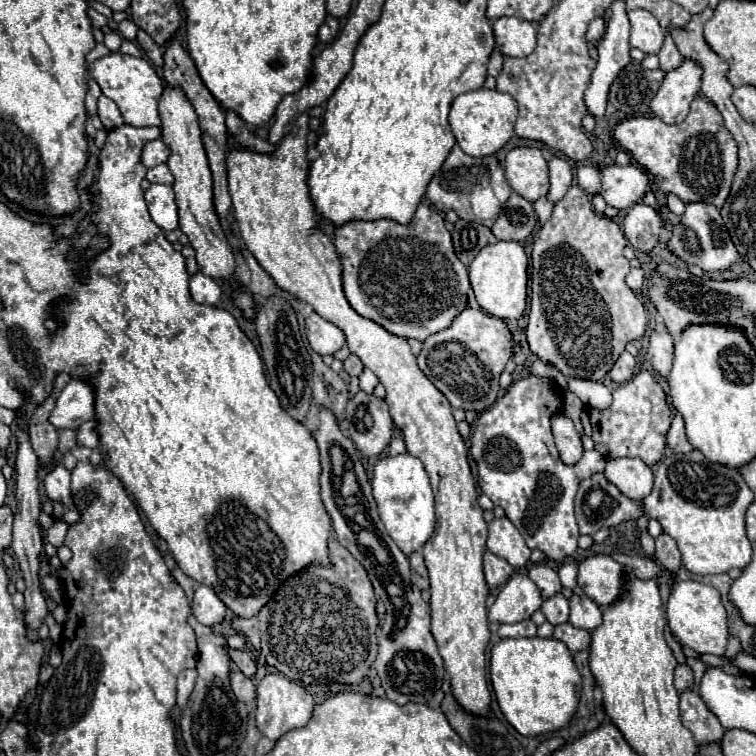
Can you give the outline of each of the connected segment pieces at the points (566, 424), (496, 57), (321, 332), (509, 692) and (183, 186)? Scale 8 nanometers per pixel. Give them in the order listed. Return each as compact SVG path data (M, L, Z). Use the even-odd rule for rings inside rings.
M559 414L559 416L553 416L551 424L553 424L553 436L555 436L555 446L559 450L559 458L567 466L577 464L581 460L583 446L581 446L581 436L575 430L571 418Z
M495 50L495 52L491 54L489 66L487 66L487 74L489 74L489 76L499 76L501 68L503 68L503 56L501 56L501 52Z
M311 314L305 320L305 334L307 334L311 348L321 356L333 354L345 344L343 332L335 324L323 320L319 314Z
M503 638L491 648L489 674L503 716L523 736L559 730L577 710L581 676L569 648L555 638Z
M165 84L165 90L159 100L159 116L161 116L161 140L169 148L167 166L175 178L173 192L175 192L175 204L179 208L179 228L187 234L191 246L197 252L199 270L211 278L229 278L235 270L235 256L213 210L211 170L207 164L205 148L201 144L197 114L179 86Z

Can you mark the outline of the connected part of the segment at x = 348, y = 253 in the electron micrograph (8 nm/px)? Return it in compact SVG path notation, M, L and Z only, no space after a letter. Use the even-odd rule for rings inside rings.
M421 202L413 220L405 226L395 220L353 220L337 226L333 236L343 264L343 290L351 308L391 334L423 342L427 336L445 330L449 322L467 306L467 294L471 290L467 268L455 256L451 234L445 228L443 216L429 204Z

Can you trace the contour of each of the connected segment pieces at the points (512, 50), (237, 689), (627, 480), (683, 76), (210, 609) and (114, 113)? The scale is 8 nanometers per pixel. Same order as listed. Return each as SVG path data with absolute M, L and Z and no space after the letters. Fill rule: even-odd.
M503 16L497 18L493 24L495 42L499 50L505 56L529 56L535 50L535 28L531 22L515 18L515 16Z
M233 670L229 674L229 682L231 682L231 690L233 690L233 694L237 696L239 702L249 704L249 702L255 700L255 684L253 684L253 680L243 676L239 670Z
M639 458L607 460L603 474L607 482L617 486L619 492L631 500L645 498L653 488L653 472Z
M685 58L679 68L669 70L655 98L651 100L653 114L667 124L681 122L689 112L691 100L699 94L701 76L701 66L691 58Z
M199 586L195 590L191 610L193 610L193 616L197 618L197 622L201 622L205 626L215 626L215 624L223 622L227 606L215 596L215 592L209 586Z
M101 96L99 98L99 104L97 104L97 114L105 126L105 130L115 130L119 126L123 126L123 118L121 118L121 112L117 108L117 104L113 100L109 100L107 96Z

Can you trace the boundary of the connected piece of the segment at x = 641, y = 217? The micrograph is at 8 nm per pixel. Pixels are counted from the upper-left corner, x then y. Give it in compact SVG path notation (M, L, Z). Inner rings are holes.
M635 204L623 218L623 232L635 250L649 252L657 244L661 232L657 212L647 204Z

